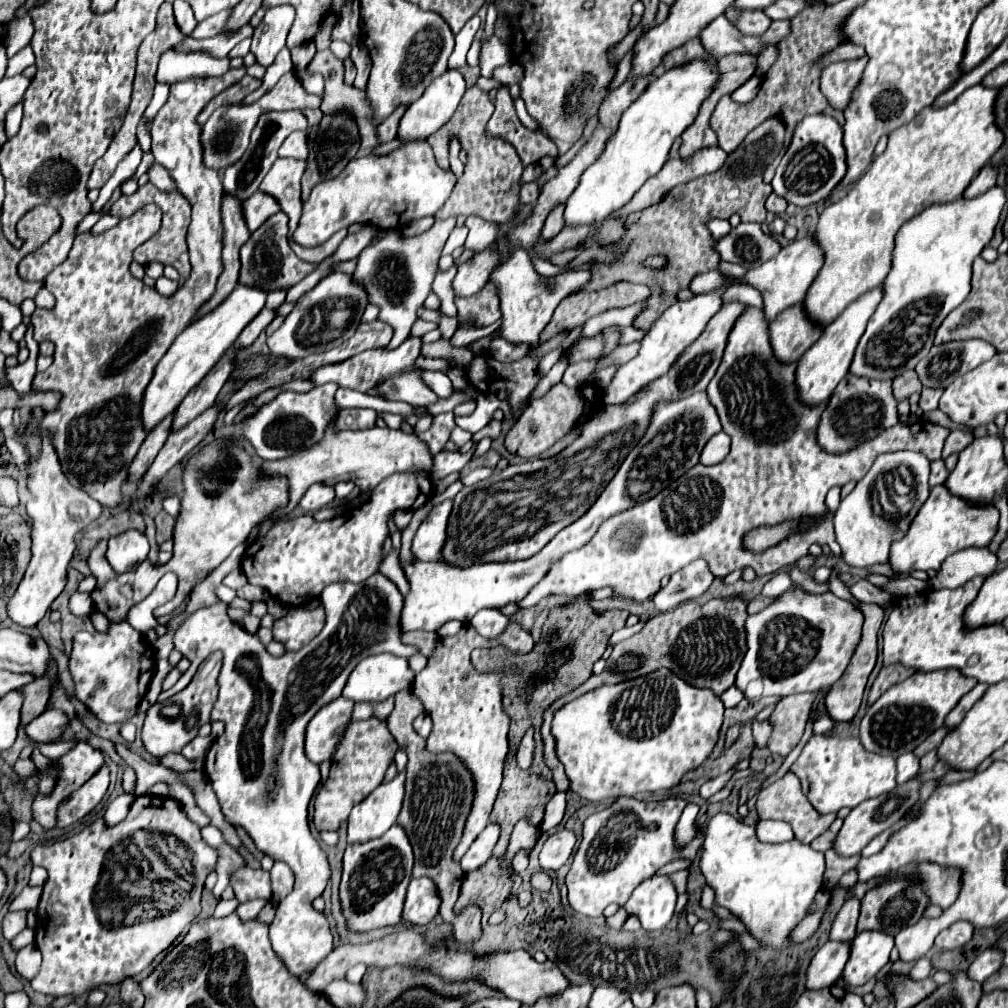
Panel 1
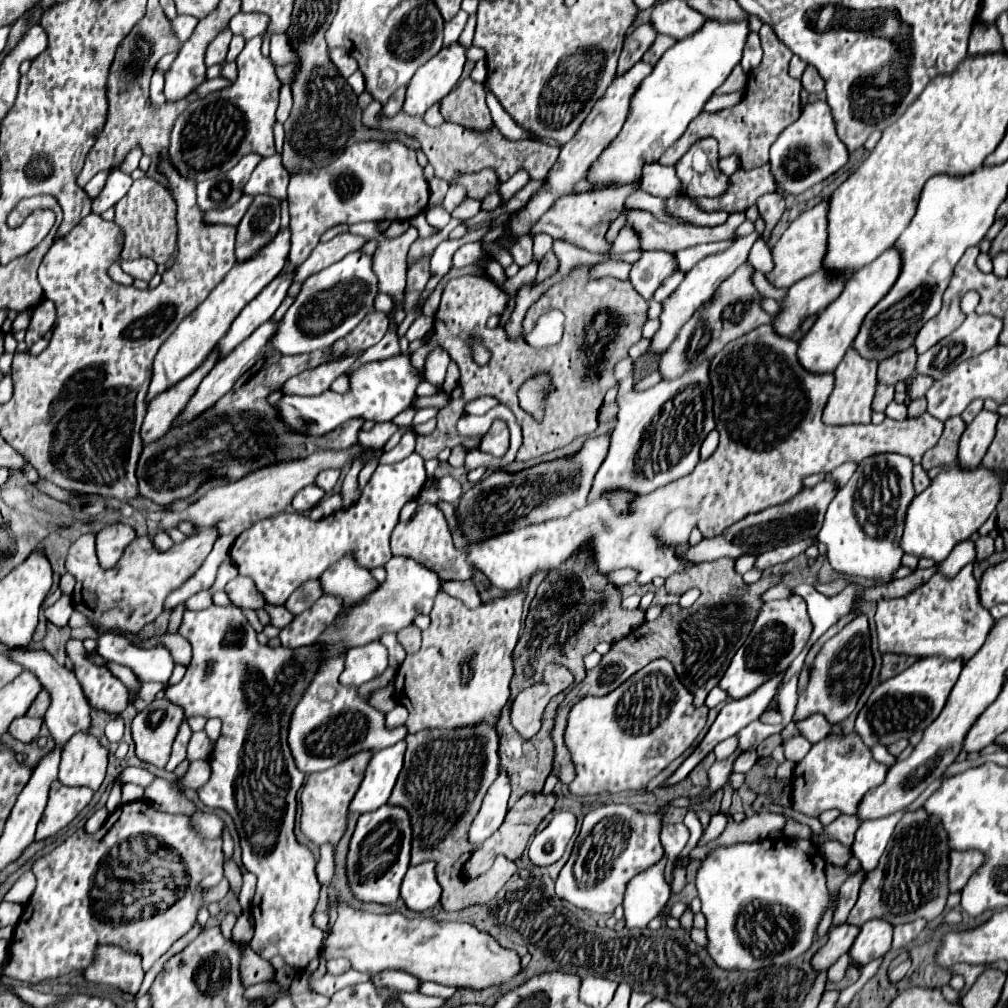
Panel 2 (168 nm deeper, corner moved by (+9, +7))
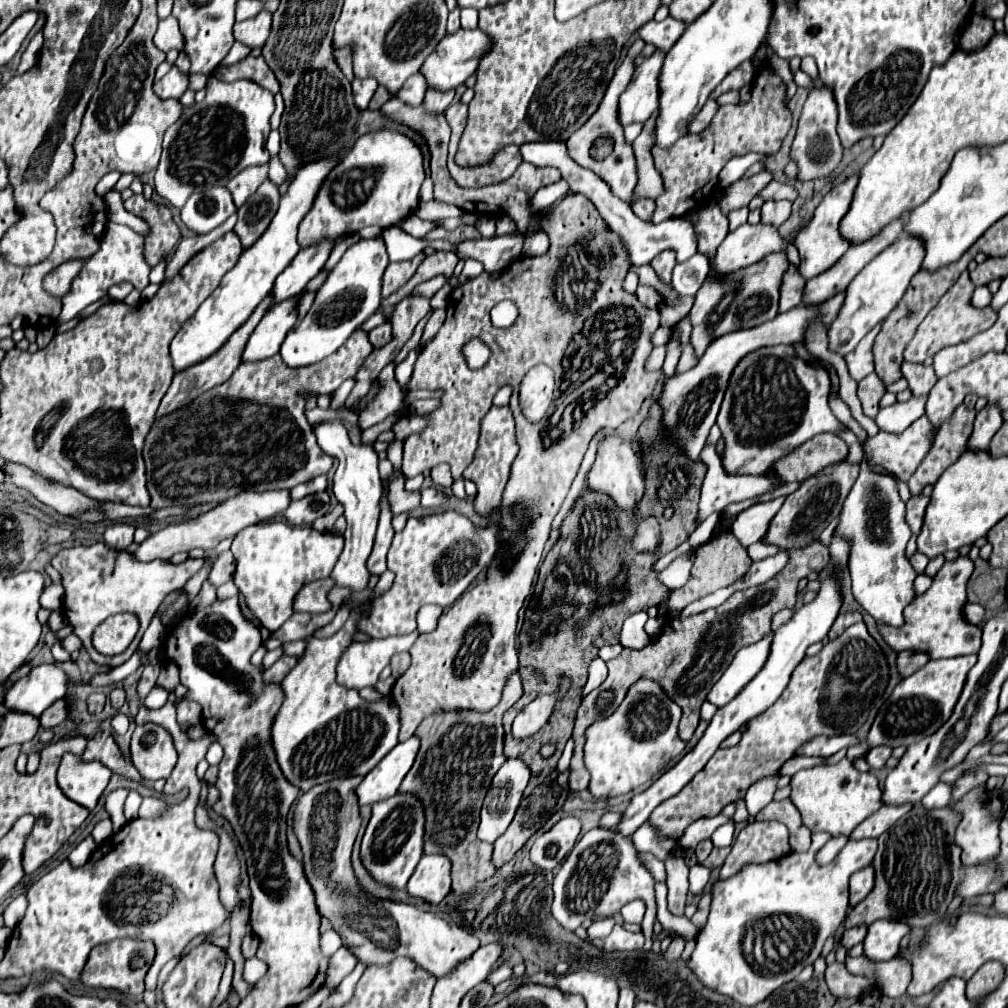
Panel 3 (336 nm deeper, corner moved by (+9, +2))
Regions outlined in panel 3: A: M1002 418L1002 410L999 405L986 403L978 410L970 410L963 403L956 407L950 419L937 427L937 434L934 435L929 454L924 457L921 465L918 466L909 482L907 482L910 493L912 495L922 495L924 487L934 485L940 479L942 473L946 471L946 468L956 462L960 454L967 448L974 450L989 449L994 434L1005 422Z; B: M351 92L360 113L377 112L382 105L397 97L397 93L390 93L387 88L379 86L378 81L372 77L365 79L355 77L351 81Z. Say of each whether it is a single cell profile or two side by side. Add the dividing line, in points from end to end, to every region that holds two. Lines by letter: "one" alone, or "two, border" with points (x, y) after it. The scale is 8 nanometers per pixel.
A: two, border (976, 410), (971, 434), (966, 444), (967, 447)
B: two, border (379, 86), (369, 101), (369, 111)

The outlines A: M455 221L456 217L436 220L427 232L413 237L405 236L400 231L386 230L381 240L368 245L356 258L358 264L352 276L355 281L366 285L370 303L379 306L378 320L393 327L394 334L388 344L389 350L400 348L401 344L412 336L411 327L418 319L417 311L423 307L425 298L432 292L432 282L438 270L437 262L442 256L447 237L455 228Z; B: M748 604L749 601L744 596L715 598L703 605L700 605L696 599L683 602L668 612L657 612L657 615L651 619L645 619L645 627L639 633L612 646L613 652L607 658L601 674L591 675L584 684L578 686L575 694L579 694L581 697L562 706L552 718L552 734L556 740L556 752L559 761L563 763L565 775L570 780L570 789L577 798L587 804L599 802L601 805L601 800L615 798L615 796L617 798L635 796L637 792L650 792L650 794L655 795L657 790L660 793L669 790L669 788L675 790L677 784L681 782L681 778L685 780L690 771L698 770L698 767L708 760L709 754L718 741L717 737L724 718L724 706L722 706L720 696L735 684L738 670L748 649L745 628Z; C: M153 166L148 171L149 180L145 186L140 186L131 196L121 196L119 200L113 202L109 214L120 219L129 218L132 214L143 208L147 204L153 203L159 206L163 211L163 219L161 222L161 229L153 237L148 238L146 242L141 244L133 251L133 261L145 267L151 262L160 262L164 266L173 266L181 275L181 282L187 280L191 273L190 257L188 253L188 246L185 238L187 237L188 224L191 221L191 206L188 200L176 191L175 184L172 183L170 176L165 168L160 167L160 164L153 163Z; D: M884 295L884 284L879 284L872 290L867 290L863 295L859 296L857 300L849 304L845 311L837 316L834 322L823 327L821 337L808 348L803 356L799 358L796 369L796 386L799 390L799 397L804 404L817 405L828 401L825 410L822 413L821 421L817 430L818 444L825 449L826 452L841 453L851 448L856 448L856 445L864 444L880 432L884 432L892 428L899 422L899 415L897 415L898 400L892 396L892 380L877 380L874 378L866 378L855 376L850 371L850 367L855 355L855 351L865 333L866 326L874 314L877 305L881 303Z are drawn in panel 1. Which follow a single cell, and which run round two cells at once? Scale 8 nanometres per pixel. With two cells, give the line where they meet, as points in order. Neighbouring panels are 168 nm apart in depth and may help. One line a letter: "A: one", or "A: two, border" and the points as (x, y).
A: one
B: two, border (581, 696), (604, 684), (622, 682), (669, 667), (694, 687), (707, 687), (719, 697)
C: two, border (150, 181), (164, 191), (175, 191)
D: two, border (850, 371), (834, 387), (828, 400)

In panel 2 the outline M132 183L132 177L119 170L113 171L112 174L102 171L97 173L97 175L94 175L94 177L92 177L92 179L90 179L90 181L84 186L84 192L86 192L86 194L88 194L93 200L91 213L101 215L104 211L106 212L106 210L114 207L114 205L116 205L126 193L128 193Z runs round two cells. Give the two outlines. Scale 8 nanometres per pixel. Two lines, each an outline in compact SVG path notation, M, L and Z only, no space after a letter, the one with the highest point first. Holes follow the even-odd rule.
M119 170L113 171L109 174L102 192L93 199L91 213L101 215L104 211L114 207L128 193L132 183L133 179L130 175Z
M102 171L94 175L88 183L84 186L84 192L90 196L90 198L95 199L102 192L104 184L106 184L107 178L109 177L109 172Z

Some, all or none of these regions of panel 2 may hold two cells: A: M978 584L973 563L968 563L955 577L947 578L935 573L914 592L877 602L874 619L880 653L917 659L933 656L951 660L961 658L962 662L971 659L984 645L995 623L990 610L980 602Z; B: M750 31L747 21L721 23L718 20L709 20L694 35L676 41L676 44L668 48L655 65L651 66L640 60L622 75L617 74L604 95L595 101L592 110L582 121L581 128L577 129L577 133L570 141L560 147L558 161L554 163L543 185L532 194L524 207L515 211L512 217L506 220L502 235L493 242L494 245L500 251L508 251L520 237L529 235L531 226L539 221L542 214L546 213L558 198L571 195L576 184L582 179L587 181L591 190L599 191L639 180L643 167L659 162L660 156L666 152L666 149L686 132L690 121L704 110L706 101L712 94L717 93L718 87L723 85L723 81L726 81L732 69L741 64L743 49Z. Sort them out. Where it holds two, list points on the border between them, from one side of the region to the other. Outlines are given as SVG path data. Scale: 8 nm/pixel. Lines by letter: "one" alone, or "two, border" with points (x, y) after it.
A: one
B: two, border (653, 66), (630, 96), (628, 114), (621, 128), (589, 165), (585, 172), (585, 178)

